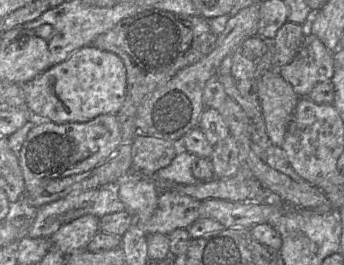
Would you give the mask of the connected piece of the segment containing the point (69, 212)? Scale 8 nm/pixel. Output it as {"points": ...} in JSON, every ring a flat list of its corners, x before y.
{"points":[[115,187,73,193,37,208,32,214,27,237,49,238,62,225,84,215,94,215,100,219,104,215,125,210,126,206,119,200]]}

